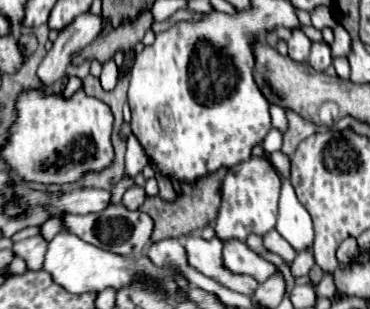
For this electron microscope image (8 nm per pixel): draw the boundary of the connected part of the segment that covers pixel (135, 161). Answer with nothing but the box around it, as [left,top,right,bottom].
[124,135,148,177]

